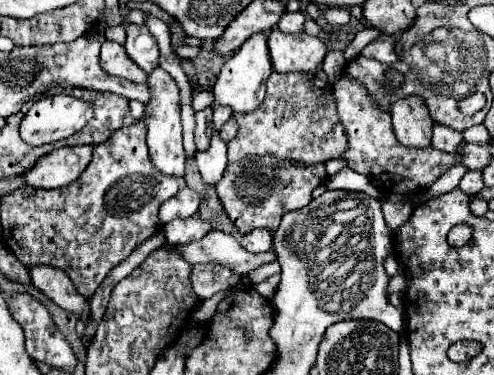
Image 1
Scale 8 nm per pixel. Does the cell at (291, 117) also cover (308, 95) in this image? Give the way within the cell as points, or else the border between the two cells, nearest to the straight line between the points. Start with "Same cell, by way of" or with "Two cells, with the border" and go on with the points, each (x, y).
Same cell, by way of (299, 104)

